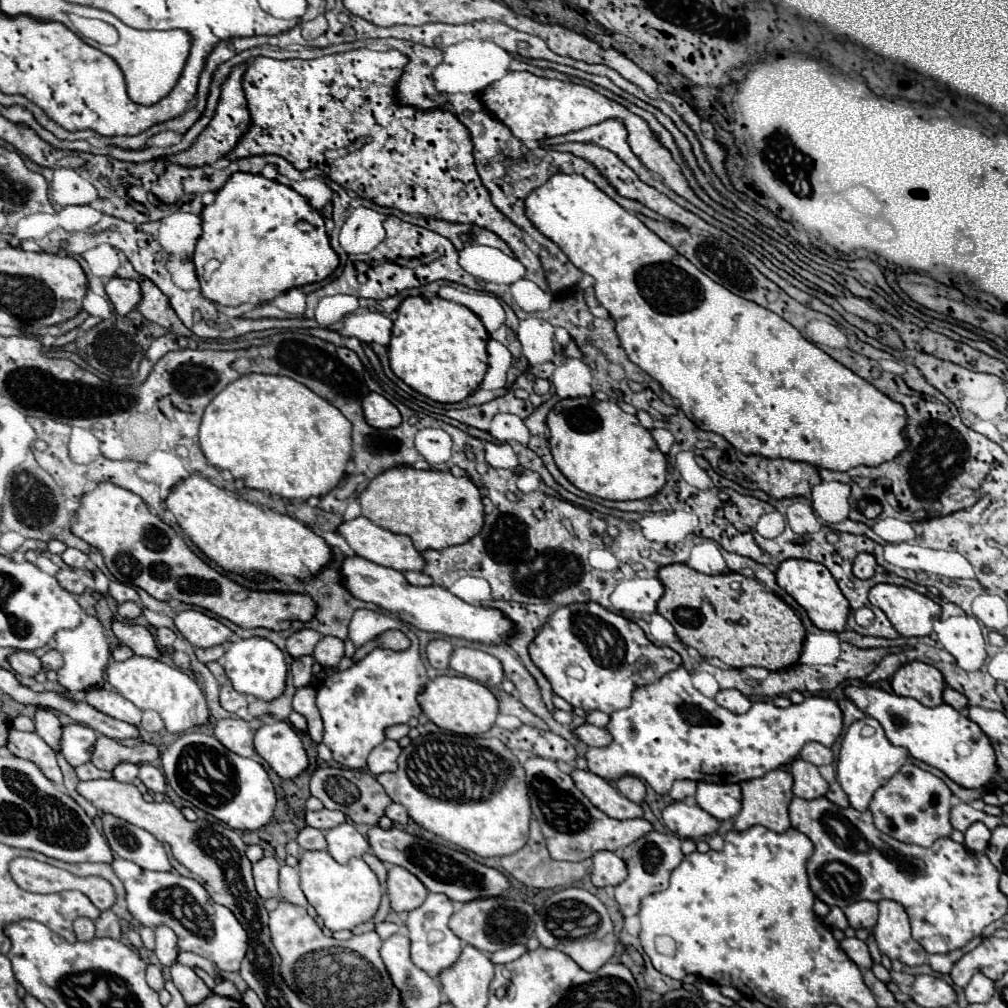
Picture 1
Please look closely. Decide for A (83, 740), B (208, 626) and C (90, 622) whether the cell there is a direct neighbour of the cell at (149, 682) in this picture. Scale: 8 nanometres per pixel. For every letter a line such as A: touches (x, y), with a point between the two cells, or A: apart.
A: apart
B: apart
C: touches (105, 670)

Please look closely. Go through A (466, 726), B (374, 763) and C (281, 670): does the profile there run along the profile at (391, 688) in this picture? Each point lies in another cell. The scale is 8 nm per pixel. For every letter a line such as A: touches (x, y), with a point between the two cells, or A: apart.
A: touches (416, 697)
B: touches (371, 751)
C: apart

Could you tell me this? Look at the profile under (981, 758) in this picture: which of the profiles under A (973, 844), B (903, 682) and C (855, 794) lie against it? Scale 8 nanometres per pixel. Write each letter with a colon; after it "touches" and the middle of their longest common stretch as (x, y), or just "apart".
A: apart
B: touches (914, 699)
C: touches (886, 736)

